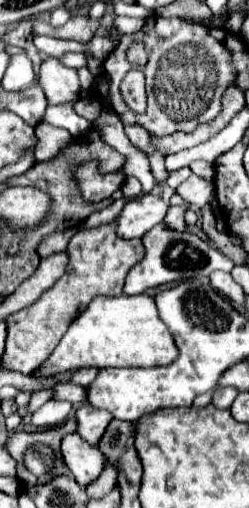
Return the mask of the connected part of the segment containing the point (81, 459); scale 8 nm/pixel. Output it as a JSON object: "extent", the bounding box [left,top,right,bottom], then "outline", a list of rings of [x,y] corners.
{"extent":[60,433,104,487],"outline":[[[70,433],[62,439],[60,453],[64,465],[82,487],[92,483],[104,469],[102,453],[90,443],[86,443],[78,433]]]}

